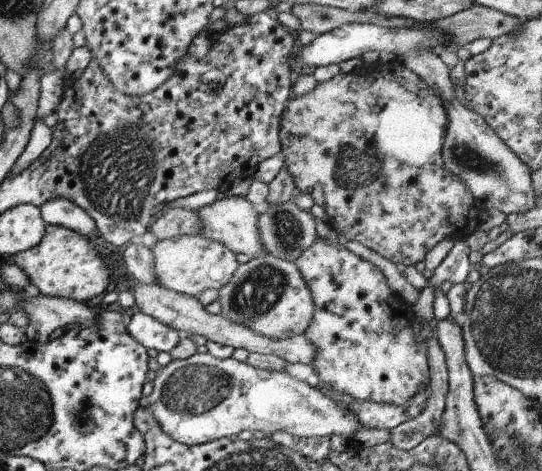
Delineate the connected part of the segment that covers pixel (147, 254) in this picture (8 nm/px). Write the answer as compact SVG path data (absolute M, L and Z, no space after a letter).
M129 244L124 248L124 265L128 273L139 282L157 283L154 273L154 256L152 250L142 244Z

